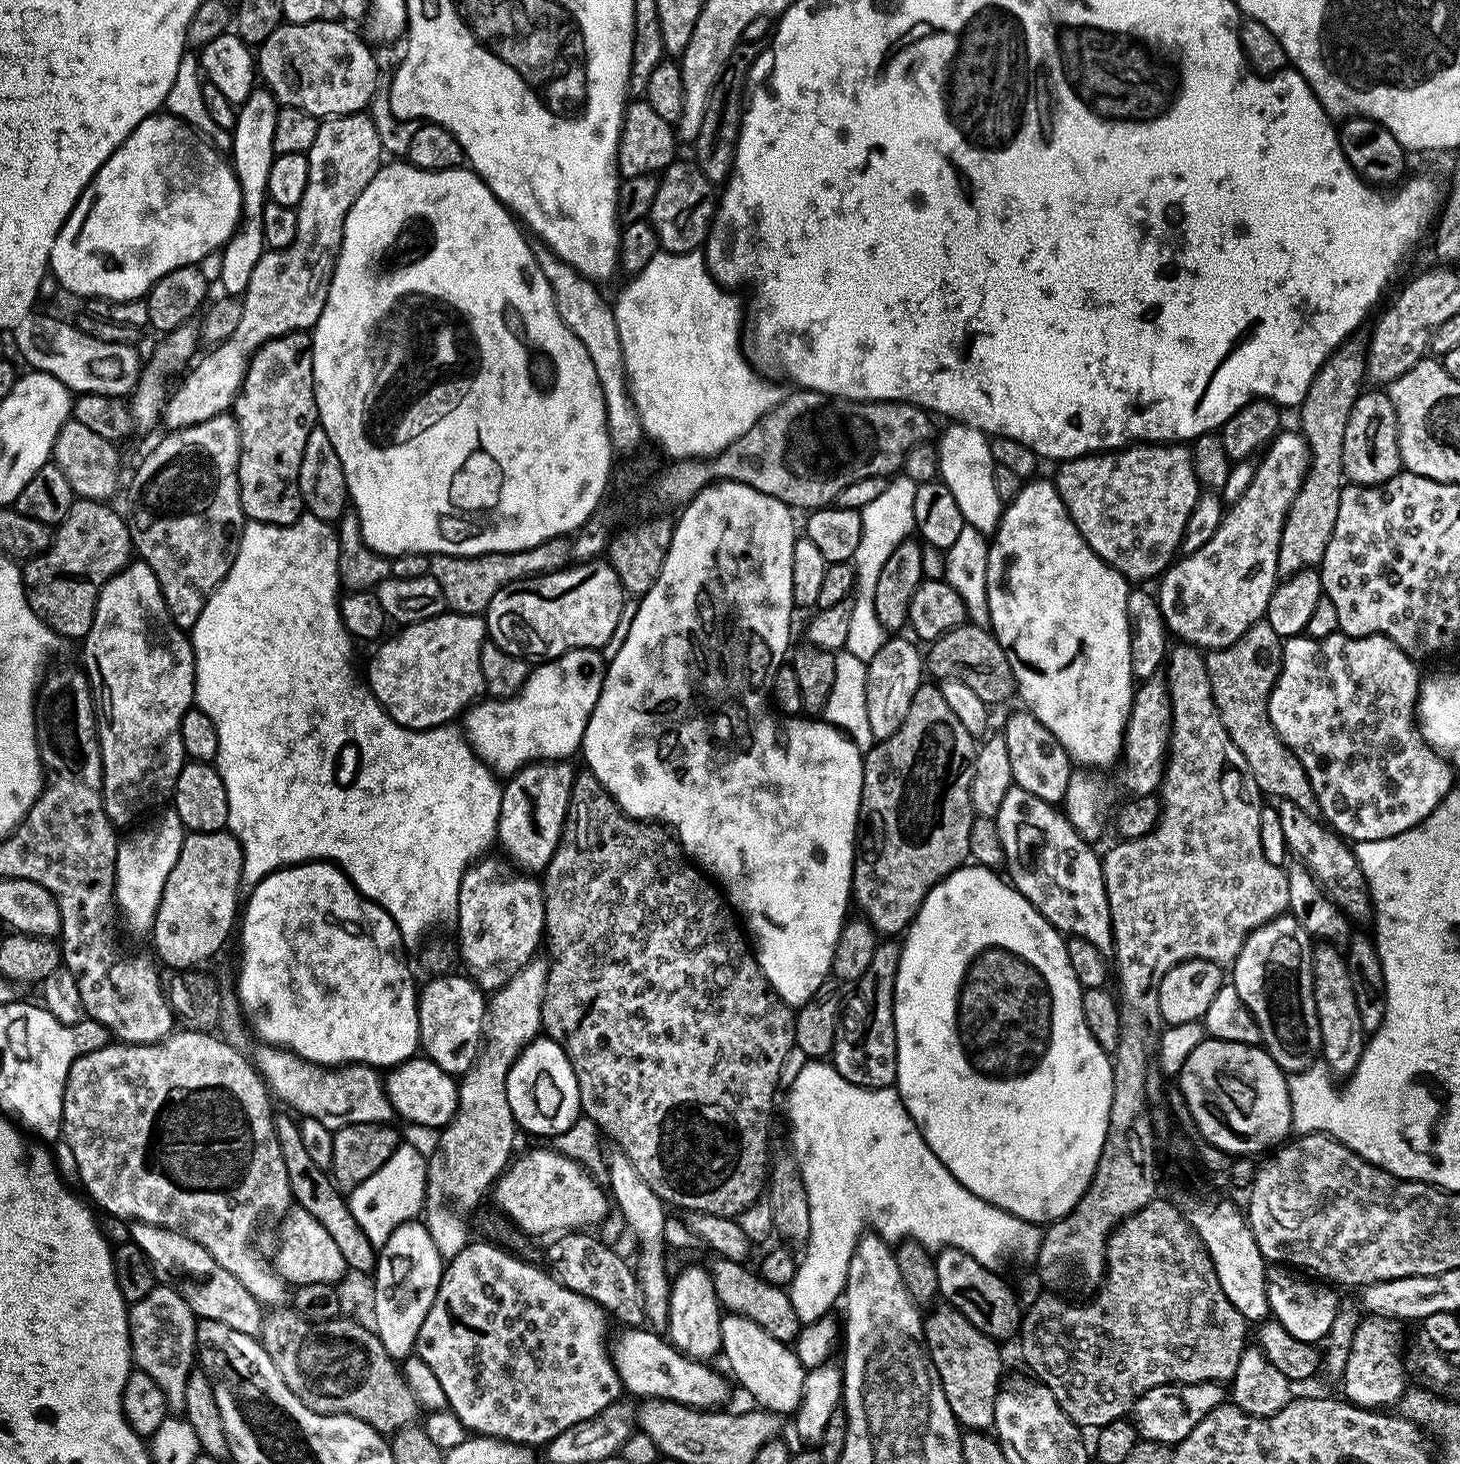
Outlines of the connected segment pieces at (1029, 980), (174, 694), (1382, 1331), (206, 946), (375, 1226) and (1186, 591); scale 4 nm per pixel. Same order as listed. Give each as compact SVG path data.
M979 866L956 868L945 880L939 880L930 894L926 894L918 914L906 929L892 1001L898 1054L894 1087L942 1166L946 1166L946 1170L966 1186L966 1190L978 1194L978 1198L1031 1224L1047 1226L1070 1214L1088 1191L1106 1142L1114 1078L1109 1053L1094 1042L1094 1034L1090 1034L1090 1026L1086 1026L1086 1018L1082 1014L1082 989L1078 978L1074 978L1074 966L1070 966L1070 954L1062 933L999 871Z
M139 558L133 559L102 586L94 622L83 637L83 671L92 688L96 706L96 733L104 767L104 809L113 825L139 821L147 808L171 797L176 779L186 763L182 746L182 714L193 707L196 695L196 663L192 641L170 618L154 570Z
M1368 1316L1361 1319L1350 1346L1350 1358L1346 1358L1346 1370L1342 1377L1344 1383L1343 1399L1359 1408L1388 1410L1399 1405L1404 1397L1404 1360L1400 1357L1400 1347L1404 1336L1400 1333L1401 1321L1386 1316Z
M188 832L185 835L178 862L174 862L170 878L166 878L150 933L161 965L176 968L172 970L203 965L200 963L210 959L227 942L231 932L233 935L238 920L236 895L242 892L241 870L242 850L231 832Z
M401 1143L390 1158L366 1182L362 1182L347 1197L350 1214L362 1230L362 1234L374 1246L385 1244L398 1226L415 1221L423 1213L424 1186L428 1183L428 1161L414 1145Z
M1281 431L1259 457L1254 478L1250 486L1246 486L1246 494L1242 494L1242 498L1238 498L1238 502L1223 513L1223 520L1214 536L1198 551L1181 555L1168 571L1159 577L1160 609L1164 627L1171 635L1173 632L1179 641L1191 644L1194 648L1219 650L1238 642L1238 638L1242 638L1242 634L1246 634L1250 626L1265 619L1267 604L1278 584L1276 567L1282 526L1290 510L1290 502L1294 502L1304 475L1308 473L1308 461L1308 444L1299 431Z

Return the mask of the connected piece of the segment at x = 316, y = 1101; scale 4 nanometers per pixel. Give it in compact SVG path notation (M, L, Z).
M260 1046L254 1067L277 1101L280 1099L293 1108L293 1113L300 1112L301 1117L317 1119L331 1130L355 1124L387 1124L393 1119L392 1103L384 1089L381 1073L367 1064L312 1064L295 1052L275 1046Z

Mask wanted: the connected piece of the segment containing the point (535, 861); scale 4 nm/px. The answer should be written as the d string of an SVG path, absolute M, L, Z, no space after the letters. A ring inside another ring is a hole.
M567 759L533 762L507 777L503 785L496 839L503 855L512 859L521 873L543 873L550 858L554 858L566 822L572 783L578 775L577 769L568 764L571 763Z

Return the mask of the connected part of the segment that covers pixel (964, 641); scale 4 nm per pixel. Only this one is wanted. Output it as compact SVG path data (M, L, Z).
M965 622L931 641L927 648L926 672L929 677L936 676L932 678L937 681L963 682L989 706L995 706L1016 696L1016 679L1010 670L1006 650L1002 650L1002 646L985 625Z

